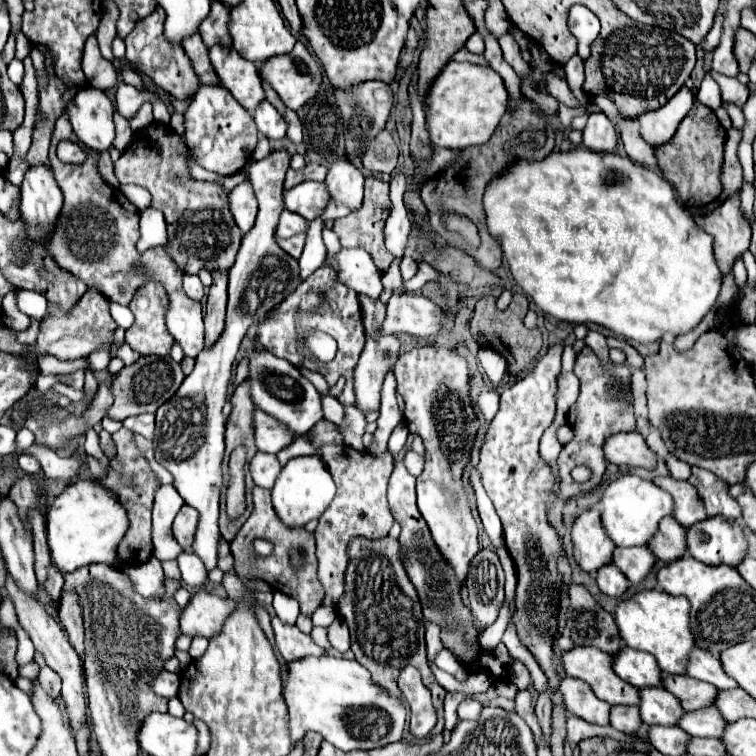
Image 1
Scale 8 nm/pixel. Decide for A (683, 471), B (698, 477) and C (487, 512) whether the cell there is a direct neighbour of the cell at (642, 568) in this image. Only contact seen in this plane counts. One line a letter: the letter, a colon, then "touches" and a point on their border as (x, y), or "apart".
A: apart
B: apart
C: apart

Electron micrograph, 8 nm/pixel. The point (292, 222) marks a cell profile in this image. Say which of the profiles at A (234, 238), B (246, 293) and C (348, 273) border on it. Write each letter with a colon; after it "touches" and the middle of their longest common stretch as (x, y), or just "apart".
A: apart
B: touches (277, 222)
C: apart

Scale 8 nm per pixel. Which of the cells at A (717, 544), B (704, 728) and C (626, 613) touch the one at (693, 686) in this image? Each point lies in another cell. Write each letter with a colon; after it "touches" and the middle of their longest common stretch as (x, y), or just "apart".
A: apart
B: touches (699, 709)
C: touches (674, 674)

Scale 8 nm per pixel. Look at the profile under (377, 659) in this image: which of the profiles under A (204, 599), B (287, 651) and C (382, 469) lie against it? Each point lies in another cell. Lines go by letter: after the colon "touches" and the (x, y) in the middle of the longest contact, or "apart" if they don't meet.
A: apart
B: apart
C: touches (348, 560)

